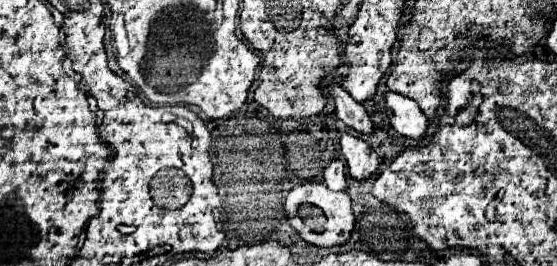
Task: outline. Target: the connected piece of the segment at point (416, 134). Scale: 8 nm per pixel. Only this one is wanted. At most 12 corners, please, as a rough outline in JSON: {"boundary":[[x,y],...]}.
{"boundary":[[387,94],[391,126],[405,138],[423,140],[427,118],[411,98]]}

